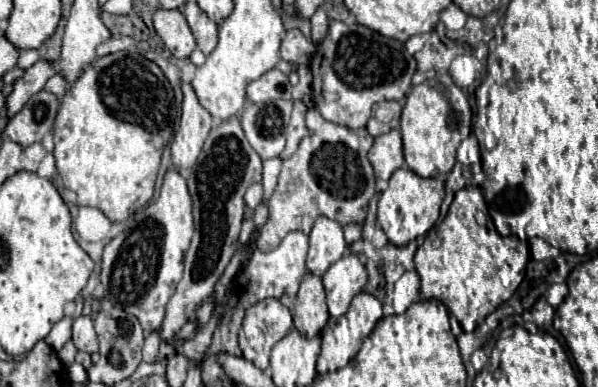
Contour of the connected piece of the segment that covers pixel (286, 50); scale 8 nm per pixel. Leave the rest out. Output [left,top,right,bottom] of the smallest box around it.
[280,29,314,65]

